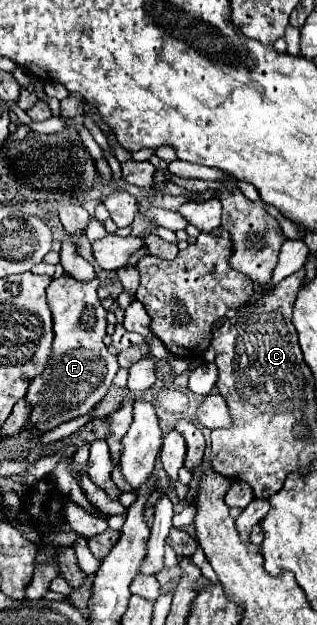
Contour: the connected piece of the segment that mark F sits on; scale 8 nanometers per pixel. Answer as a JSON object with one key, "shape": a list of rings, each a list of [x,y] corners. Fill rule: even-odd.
{"shape":[[[59,276],[47,286],[47,302],[53,312],[53,354],[47,368],[29,384],[27,400],[31,400],[31,430],[53,430],[89,410],[107,394],[115,372],[117,356],[103,344],[107,328],[107,310],[101,306],[97,290],[101,280],[79,282],[73,276]]]}

